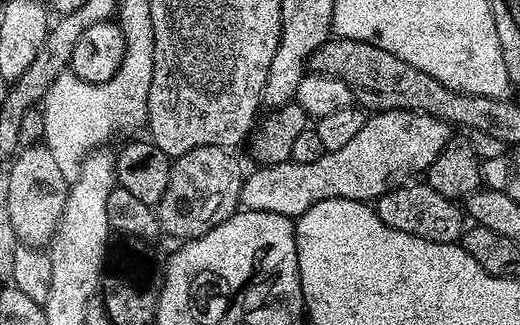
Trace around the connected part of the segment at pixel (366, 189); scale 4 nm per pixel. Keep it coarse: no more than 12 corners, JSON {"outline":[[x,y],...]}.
{"outline":[[375,111],[341,149],[246,176],[248,211],[374,201],[426,172],[452,124]]}

